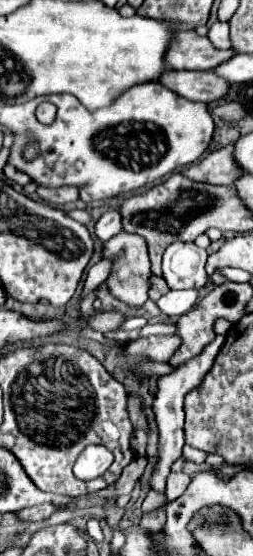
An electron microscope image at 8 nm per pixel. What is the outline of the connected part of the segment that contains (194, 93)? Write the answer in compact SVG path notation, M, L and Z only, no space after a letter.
M167 71L161 77L171 91L183 95L189 101L219 101L229 95L229 81L219 77L215 71Z

